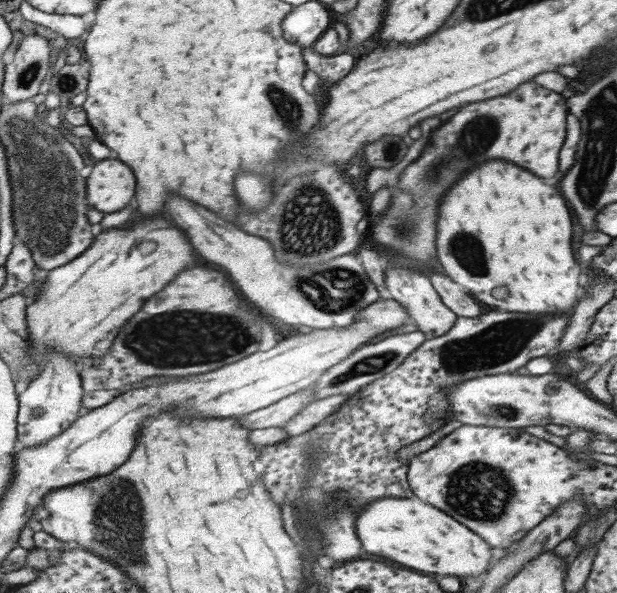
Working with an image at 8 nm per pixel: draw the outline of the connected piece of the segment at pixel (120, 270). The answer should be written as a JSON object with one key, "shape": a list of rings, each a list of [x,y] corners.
{"shape":[[[153,218],[153,220],[141,220],[133,224],[133,228],[117,228],[107,230],[97,238],[97,244],[89,248],[81,258],[73,260],[73,264],[67,264],[63,268],[49,271],[45,277],[45,284],[39,286],[39,294],[29,302],[28,325],[29,337],[32,341],[32,352],[39,374],[49,364],[49,351],[61,351],[67,353],[78,361],[79,372],[85,368],[85,356],[101,358],[109,354],[117,335],[121,334],[125,323],[129,322],[141,306],[147,302],[147,298],[155,296],[161,288],[165,288],[175,274],[185,270],[189,264],[197,260],[197,254],[187,238],[187,234],[179,228],[175,228],[165,218]]]}

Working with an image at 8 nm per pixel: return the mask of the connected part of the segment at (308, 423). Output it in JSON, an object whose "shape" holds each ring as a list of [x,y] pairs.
{"shape":[[[339,394],[323,400],[315,400],[307,408],[301,410],[299,414],[291,418],[288,423],[282,426],[288,437],[299,436],[313,430],[317,425],[324,422],[327,417],[335,414],[335,411],[341,410],[349,396]]]}

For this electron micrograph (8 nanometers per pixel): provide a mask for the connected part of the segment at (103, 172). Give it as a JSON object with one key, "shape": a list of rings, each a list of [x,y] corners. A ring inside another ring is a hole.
{"shape":[[[103,160],[89,178],[89,204],[109,214],[123,210],[137,194],[137,178],[121,160]]]}

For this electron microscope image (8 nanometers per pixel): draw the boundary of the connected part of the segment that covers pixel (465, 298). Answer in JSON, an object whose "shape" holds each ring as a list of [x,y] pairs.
{"shape":[[[439,272],[433,276],[433,284],[444,303],[460,317],[477,318],[483,314],[481,306],[476,299],[469,296],[467,288],[463,288],[463,285],[455,282],[451,276]]]}

